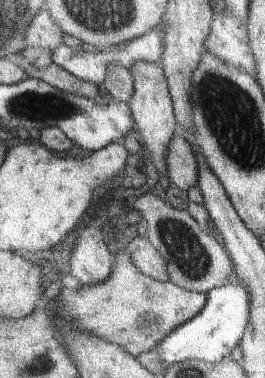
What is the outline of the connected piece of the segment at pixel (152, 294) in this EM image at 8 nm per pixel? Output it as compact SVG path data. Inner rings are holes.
M125 250L119 251L115 259L117 264L114 267L112 278L109 278L108 282L96 286L81 286L79 292L62 288L59 295L61 300L55 298L55 302L61 302L65 314L69 318L77 320L77 326L80 329L95 333L100 338L111 340L118 346L124 347L131 355L138 358L141 354L158 349L163 340L187 322L193 321L199 314L202 314L205 306L208 306L207 293L185 290L170 281L160 282L142 274L133 265L133 262L130 262Z

